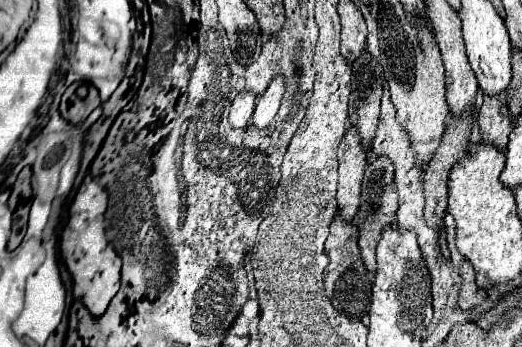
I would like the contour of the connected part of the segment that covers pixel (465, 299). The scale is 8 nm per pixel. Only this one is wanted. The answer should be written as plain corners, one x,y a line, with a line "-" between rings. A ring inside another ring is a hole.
463,261
461,277
463,277
463,287
459,291
459,305
461,305
461,309
473,309
473,307
485,303
487,301
487,293
477,287
475,271
473,271
473,265
469,261

